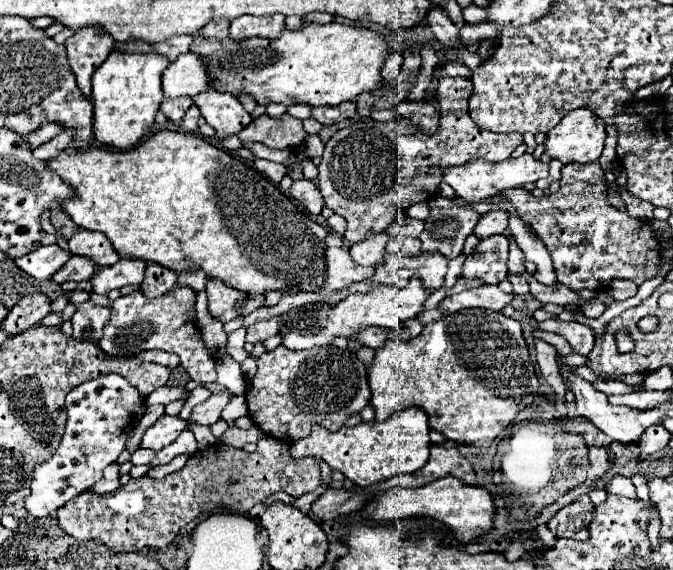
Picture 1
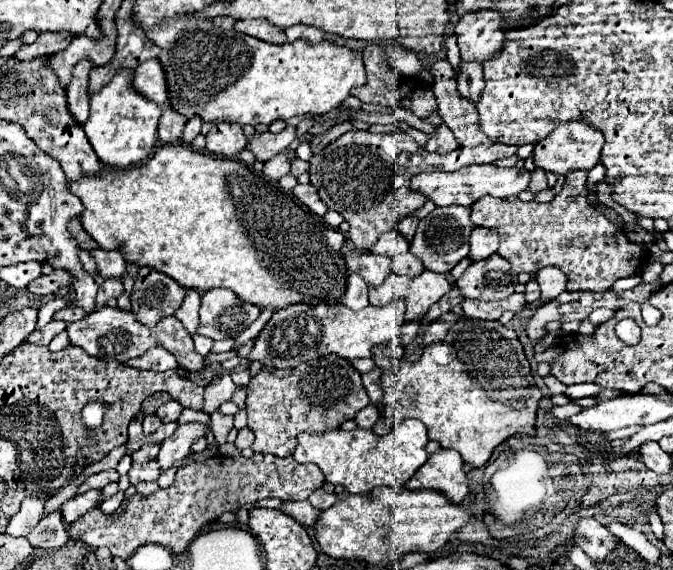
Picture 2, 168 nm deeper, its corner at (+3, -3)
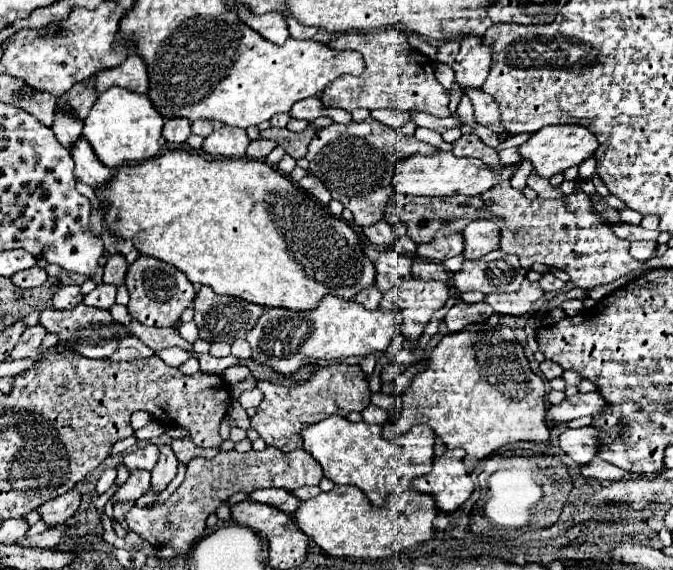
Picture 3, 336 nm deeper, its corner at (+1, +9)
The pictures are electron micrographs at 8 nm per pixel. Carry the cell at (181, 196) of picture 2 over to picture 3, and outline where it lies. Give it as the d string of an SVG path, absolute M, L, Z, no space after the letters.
M166 150L164 154L154 156L154 158L146 160L146 162L120 166L116 170L116 176L104 188L100 188L98 194L102 196L102 200L106 200L110 204L104 210L104 218L106 218L106 226L118 238L132 240L140 254L154 256L154 258L158 258L162 262L168 262L168 264L176 266L178 270L182 270L188 276L188 280L194 286L210 286L218 294L238 296L238 298L244 298L246 302L266 306L266 308L286 308L286 310L296 310L296 312L306 312L306 310L318 308L322 296L326 296L326 294L332 294L332 296L338 296L338 298L344 298L344 300L352 300L356 296L356 292L360 292L362 288L374 286L374 264L366 258L356 232L344 220L336 218L328 210L328 206L314 200L314 196L310 198L306 192L296 188L286 176L282 176L278 170L274 170L266 162L244 160L244 158L206 160L206 158L198 156L198 154L190 154L190 152L184 152L184 150Z

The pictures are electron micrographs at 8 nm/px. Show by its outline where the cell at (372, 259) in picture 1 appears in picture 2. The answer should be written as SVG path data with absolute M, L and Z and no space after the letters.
M360 250L346 256L346 266L364 276L370 286L380 286L390 274L390 256L380 256L370 250Z

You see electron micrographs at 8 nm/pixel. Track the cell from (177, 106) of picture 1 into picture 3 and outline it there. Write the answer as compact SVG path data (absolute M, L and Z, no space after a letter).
M186 118L166 120L164 132L162 132L162 136L166 138L166 142L170 142L170 144L182 144L182 142L188 140L190 134L192 134L192 130L190 130L190 120L186 120Z

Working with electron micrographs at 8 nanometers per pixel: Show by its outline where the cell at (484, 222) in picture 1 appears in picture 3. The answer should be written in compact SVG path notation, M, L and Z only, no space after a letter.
M474 220L464 230L464 258L478 260L500 248L500 230L492 220Z

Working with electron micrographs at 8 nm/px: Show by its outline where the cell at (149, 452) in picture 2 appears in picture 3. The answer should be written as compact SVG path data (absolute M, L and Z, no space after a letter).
M148 444L132 454L126 454L122 464L128 468L128 472L134 472L134 470L152 470L154 464L158 462L158 456L160 456L160 448L156 444Z

